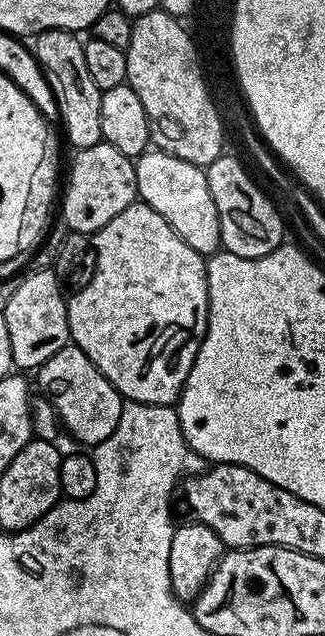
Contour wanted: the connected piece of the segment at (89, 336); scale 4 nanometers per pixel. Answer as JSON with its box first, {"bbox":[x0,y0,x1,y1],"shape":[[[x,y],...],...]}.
{"bbox":[67,200,209,406],"shape":[[[141,200],[132,202],[129,208],[125,208],[125,212],[117,212],[117,216],[113,216],[113,220],[109,220],[109,224],[105,224],[105,228],[95,231],[93,254],[96,254],[96,266],[95,271],[91,274],[91,279],[87,282],[87,287],[83,290],[83,311],[76,318],[74,315],[67,319],[71,329],[70,341],[79,346],[81,352],[85,352],[85,356],[89,356],[89,360],[93,360],[93,364],[97,364],[97,368],[103,373],[105,380],[109,380],[109,384],[113,384],[113,388],[117,388],[117,392],[126,401],[175,406],[183,391],[185,380],[193,368],[193,360],[197,360],[197,352],[201,348],[207,331],[209,296],[207,295],[207,264],[204,255],[189,248],[189,244],[185,244],[185,240],[181,240],[181,236],[177,236],[177,232],[173,232],[173,228],[169,228],[165,216],[157,216],[157,212],[153,212],[153,208],[149,208]]]}

